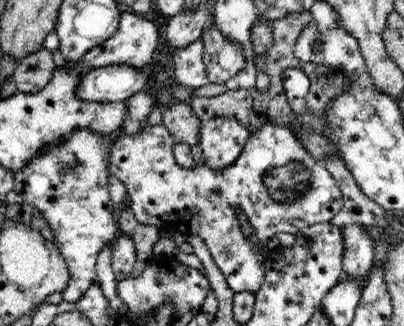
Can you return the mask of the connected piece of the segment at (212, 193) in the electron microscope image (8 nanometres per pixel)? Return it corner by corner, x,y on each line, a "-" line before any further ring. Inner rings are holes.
265,122
248,137
236,161
222,170
213,170
203,161
191,169
181,167
174,157
174,145
163,123
137,135
123,135
110,147
109,173
125,185
138,223
155,225
161,234
181,233
189,240
202,240
234,293
257,293
266,271
265,256
245,236
235,209
247,216
261,248
265,248
277,233
295,234
299,229
327,223
343,207
335,178
285,126

